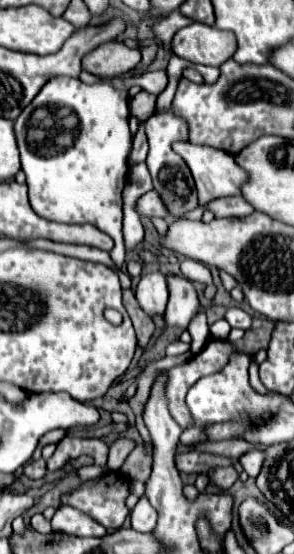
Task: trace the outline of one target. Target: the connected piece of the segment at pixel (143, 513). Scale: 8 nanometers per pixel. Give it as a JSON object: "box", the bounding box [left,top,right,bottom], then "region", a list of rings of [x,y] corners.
{"box":[131,496,157,532],"region":[[[143,496],[139,504],[131,510],[131,528],[141,530],[141,532],[151,532],[155,528],[155,522],[157,522],[157,512]]]}

